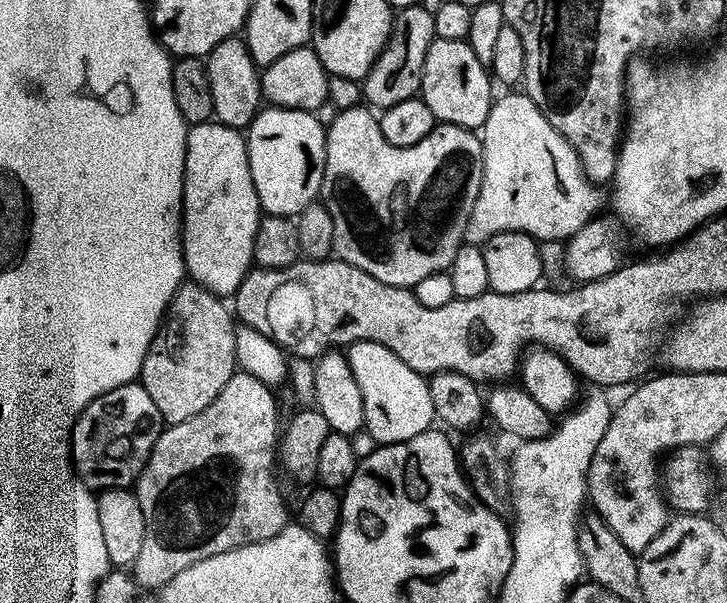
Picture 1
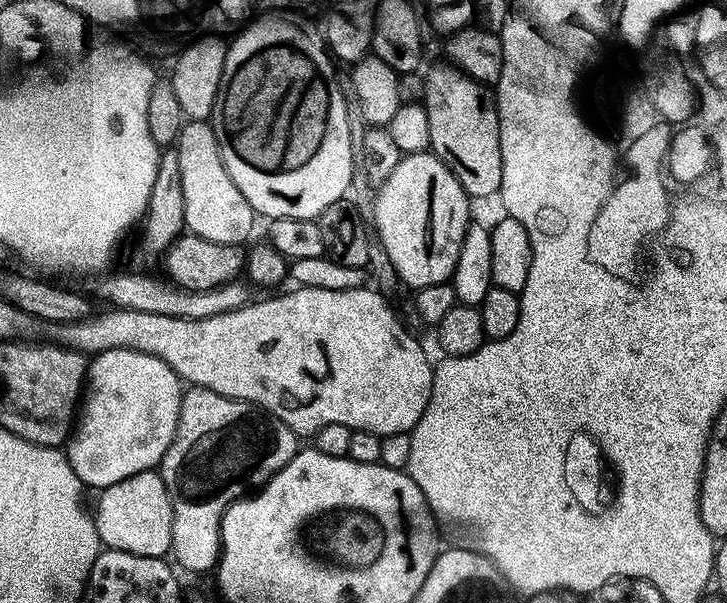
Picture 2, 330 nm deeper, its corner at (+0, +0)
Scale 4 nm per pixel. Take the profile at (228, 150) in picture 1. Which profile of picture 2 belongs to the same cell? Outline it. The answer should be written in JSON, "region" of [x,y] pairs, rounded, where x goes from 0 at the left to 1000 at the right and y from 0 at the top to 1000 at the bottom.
{"region":[[[259,199],[243,229],[239,247],[249,277],[250,317],[254,322],[254,362],[257,383],[289,401],[334,406],[347,378],[349,353],[344,335],[322,308],[322,295],[305,269],[300,249],[300,229],[286,199]]]}

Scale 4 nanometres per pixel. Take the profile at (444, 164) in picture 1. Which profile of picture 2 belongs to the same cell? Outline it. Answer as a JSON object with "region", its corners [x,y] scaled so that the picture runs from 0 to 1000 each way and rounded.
{"region":[[[593,250],[587,252],[564,252],[552,257],[550,267],[536,284],[534,294],[531,294],[521,307],[523,312],[517,318],[517,327],[512,332],[512,365],[509,358],[509,371],[514,380],[514,391],[521,405],[524,405],[531,421],[536,425],[536,431],[542,438],[542,448],[550,458],[552,466],[557,473],[564,474],[563,479],[571,481],[574,478],[585,478],[586,474],[597,474],[598,471],[615,471],[622,463],[622,451],[627,446],[627,436],[630,434],[630,421],[635,415],[635,401],[638,400],[638,390],[644,380],[646,370],[646,360],[644,360],[644,338],[646,338],[646,327],[638,320],[635,308],[630,302],[630,295],[624,295],[624,289],[613,277],[602,260],[596,259]]]}

